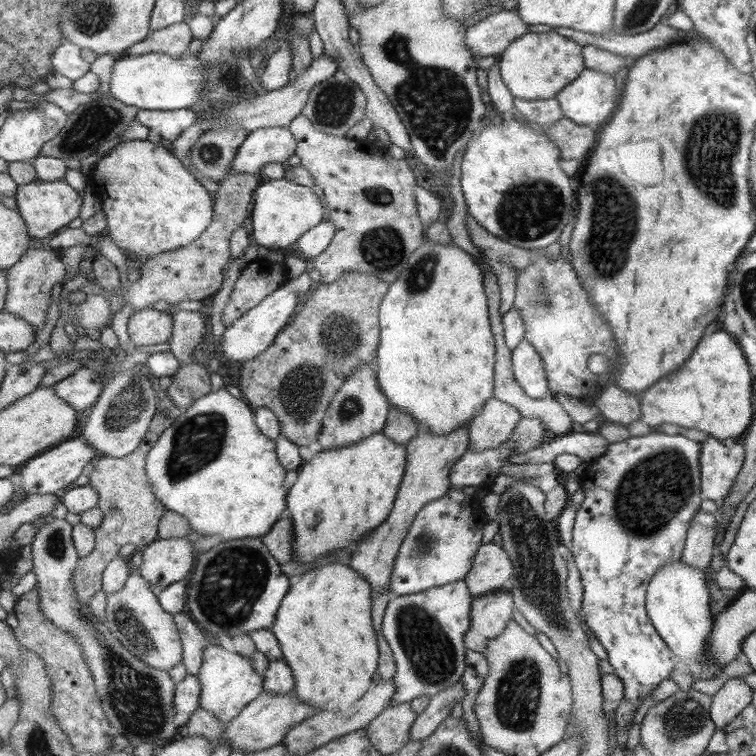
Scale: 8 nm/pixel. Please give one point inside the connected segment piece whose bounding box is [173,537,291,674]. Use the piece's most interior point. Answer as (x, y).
(236, 587)

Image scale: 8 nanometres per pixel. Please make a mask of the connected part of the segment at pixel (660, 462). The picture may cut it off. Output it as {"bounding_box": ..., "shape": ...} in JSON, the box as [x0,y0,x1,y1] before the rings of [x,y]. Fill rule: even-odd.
{"bounding_box":[572,433,701,735],"shape":[[[650,433],[646,436],[628,437],[622,442],[613,442],[607,446],[606,452],[596,460],[587,464],[586,470],[580,476],[581,486],[585,492],[585,499],[578,506],[573,524],[572,537],[572,556],[573,562],[579,571],[583,585],[582,605],[582,623],[586,630],[593,633],[598,642],[604,646],[608,655],[608,662],[614,668],[614,674],[624,683],[624,698],[619,701],[615,708],[616,734],[618,735],[625,726],[628,728],[633,724],[632,719],[638,707],[650,697],[651,693],[658,687],[663,680],[668,680],[673,670],[676,670],[676,664],[681,662],[680,657],[676,656],[669,646],[661,639],[653,625],[650,624],[649,617],[645,608],[645,596],[648,590],[648,584],[656,572],[660,572],[660,567],[672,562],[682,561],[682,552],[685,546],[688,527],[692,517],[695,517],[696,511],[700,510],[701,496],[701,474],[700,474],[700,449],[701,442],[690,440],[687,436],[670,435],[668,433]]]}

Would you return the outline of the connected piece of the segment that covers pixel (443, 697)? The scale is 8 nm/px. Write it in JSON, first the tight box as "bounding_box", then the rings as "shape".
{"bounding_box":[409,681,466,740],"shape":[[[461,681],[432,696],[426,710],[417,715],[410,729],[409,740],[427,739],[447,716],[451,716],[450,711],[456,703],[464,700],[464,696],[466,696],[466,689]]]}

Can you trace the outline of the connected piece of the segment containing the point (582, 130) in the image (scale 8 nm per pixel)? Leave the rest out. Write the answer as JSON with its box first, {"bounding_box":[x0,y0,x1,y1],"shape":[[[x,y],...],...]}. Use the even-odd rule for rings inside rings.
{"bounding_box":[543,118,597,160],"shape":[[[569,118],[560,120],[543,127],[546,137],[559,149],[562,159],[577,160],[586,158],[597,142],[596,127],[576,124]]]}

